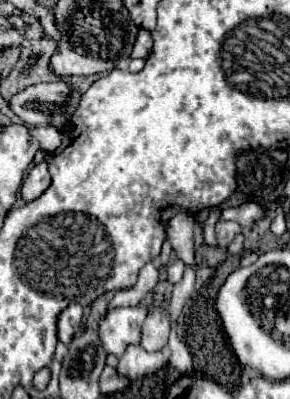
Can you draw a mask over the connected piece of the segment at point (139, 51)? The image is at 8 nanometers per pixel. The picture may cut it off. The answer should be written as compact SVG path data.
M142 29L136 37L136 43L134 43L134 49L132 49L130 57L132 59L136 59L136 57L146 59L150 55L150 51L152 51L152 35L146 29Z

